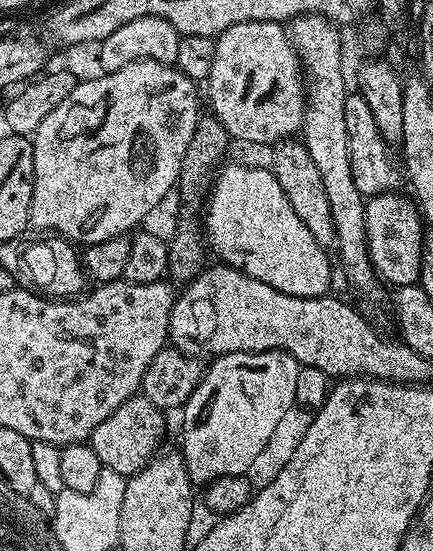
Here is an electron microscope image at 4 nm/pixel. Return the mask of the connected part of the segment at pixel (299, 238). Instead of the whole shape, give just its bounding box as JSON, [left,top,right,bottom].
[204,164,331,296]

